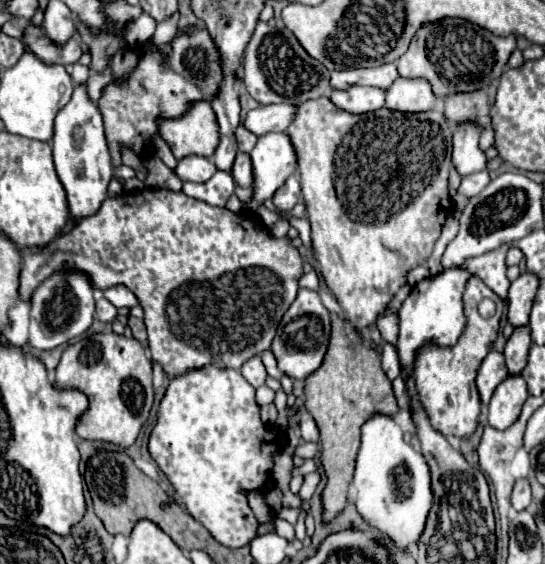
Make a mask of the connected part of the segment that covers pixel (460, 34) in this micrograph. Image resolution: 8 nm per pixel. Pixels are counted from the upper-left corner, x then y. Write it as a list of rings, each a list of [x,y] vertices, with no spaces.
[[[444,18],[434,24],[426,24],[418,30],[414,36],[408,52],[398,58],[398,72],[404,78],[424,78],[428,84],[432,84],[432,92],[436,98],[450,96],[452,92],[474,92],[476,88],[486,88],[484,84],[490,84],[490,78],[500,78],[504,72],[504,66],[510,58],[510,54],[516,50],[516,36],[494,36],[492,32],[460,20],[460,18]]]

